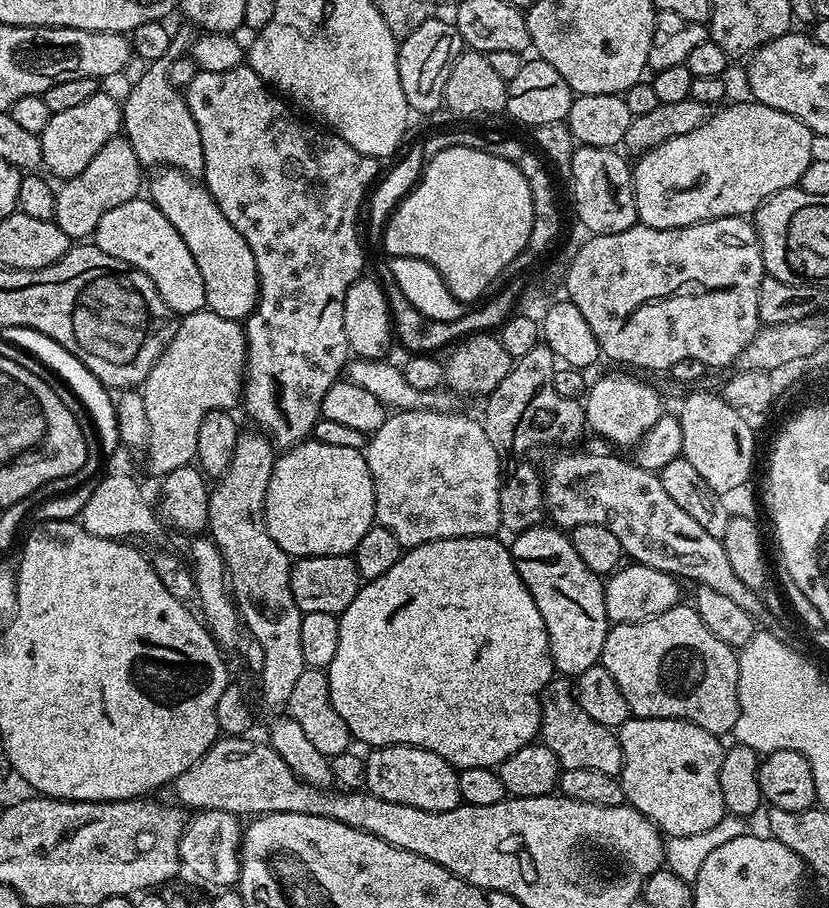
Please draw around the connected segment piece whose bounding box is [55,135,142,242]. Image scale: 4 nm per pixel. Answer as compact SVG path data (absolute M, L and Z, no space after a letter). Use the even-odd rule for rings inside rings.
M118 135L110 142L106 142L106 146L102 146L102 150L94 154L94 159L86 165L86 170L82 170L82 174L63 181L56 188L55 222L62 230L62 234L66 234L72 242L87 241L95 233L98 222L102 219L102 214L106 214L106 210L114 210L114 206L122 206L122 202L130 202L141 195L140 172L142 173L142 165L138 162L138 154L134 154L134 146L129 140L123 135Z

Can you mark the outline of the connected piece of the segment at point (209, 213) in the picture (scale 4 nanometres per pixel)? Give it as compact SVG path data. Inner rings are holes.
M161 168L153 176L156 177L149 184L147 181L146 184L147 195L152 203L158 206L158 210L162 210L162 214L166 214L166 218L170 218L170 226L174 226L174 230L178 230L178 234L182 234L182 242L186 242L186 250L190 250L190 254L194 254L194 262L198 262L198 270L202 273L202 286L206 286L207 311L218 314L227 320L247 321L249 314L255 310L256 303L260 297L260 279L258 278L258 266L254 262L254 254L250 254L250 246L246 242L246 238L242 238L242 234L238 234L238 230L234 230L234 226L230 226L230 221L226 219L226 214L222 214L222 210L218 210L218 202L214 202L214 198L199 179L188 176L176 168Z

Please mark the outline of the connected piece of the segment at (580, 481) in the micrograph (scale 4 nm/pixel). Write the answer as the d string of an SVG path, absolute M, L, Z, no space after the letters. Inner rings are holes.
M576 450L554 457L542 472L546 516L555 527L571 530L587 524L606 526L606 530L622 542L625 557L635 563L662 570L681 581L693 580L696 586L718 590L718 594L732 599L754 618L765 615L763 599L734 574L726 558L724 541L702 530L702 526L666 494L657 473L642 470L631 459L623 460L615 454L599 456L587 450L572 451Z

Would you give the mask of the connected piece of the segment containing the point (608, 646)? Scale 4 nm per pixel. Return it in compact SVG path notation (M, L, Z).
M681 602L675 608L633 624L612 624L602 646L600 663L618 682L618 690L628 703L628 711L641 720L666 718L667 720L689 720L702 726L710 734L724 738L738 722L738 656L726 642L714 638L706 630L706 622L698 618L695 607Z

